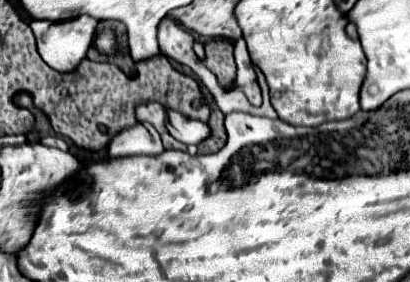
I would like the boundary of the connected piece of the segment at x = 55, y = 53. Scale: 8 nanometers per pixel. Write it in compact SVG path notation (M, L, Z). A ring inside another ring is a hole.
M78 16L76 20L66 22L34 20L30 22L30 28L36 36L42 60L58 72L72 72L94 44L96 24L96 18Z

